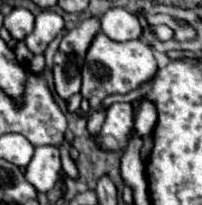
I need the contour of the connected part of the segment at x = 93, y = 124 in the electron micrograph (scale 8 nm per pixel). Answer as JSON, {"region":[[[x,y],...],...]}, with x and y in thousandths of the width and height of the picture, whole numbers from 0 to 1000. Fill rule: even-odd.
{"region":[[[485,161],[465,210],[446,220],[446,249],[426,259],[426,307],[406,327],[406,473],[436,483],[446,532],[436,532],[436,649],[446,659],[485,659],[525,571],[525,532],[505,532],[505,493],[535,463],[564,454],[644,454],[663,434],[683,434],[703,405],[733,405],[782,346],[772,288],[752,268],[752,229],[703,210],[703,200],[554,200],[545,180],[525,180],[515,161]]]}

